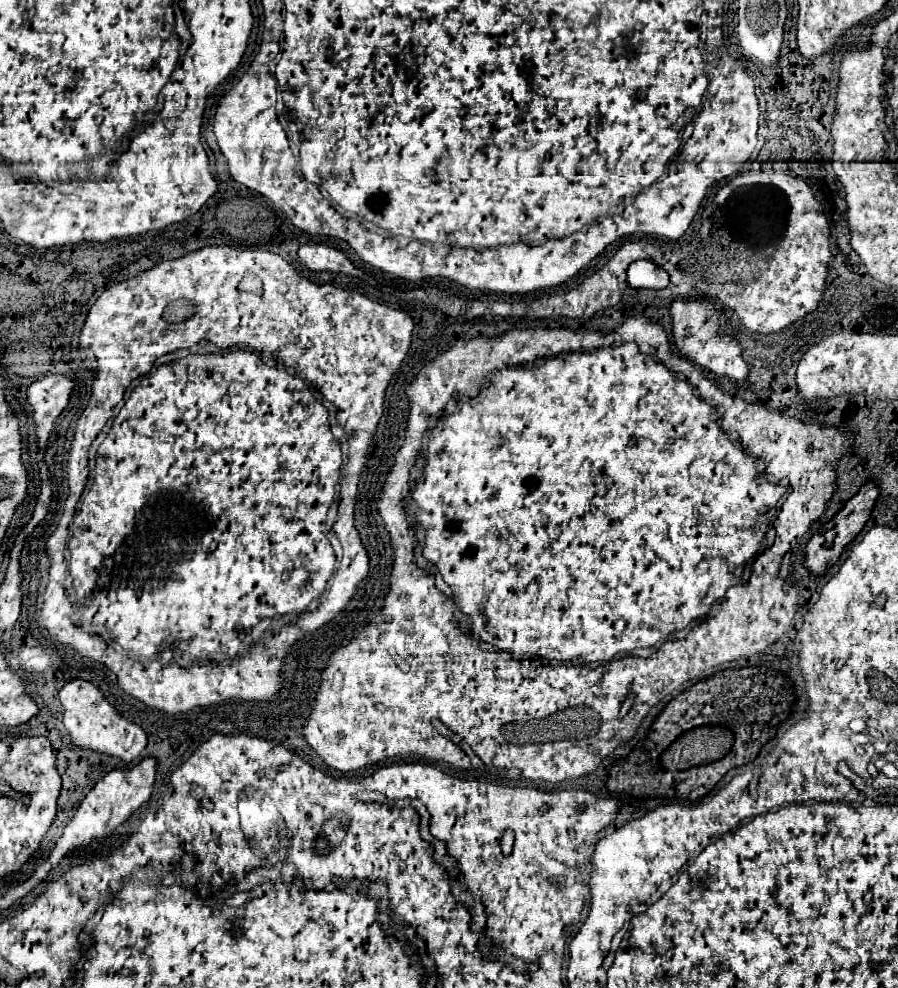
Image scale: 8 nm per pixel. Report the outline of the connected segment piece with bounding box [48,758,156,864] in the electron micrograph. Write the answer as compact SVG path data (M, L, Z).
M144 758L138 766L132 766L132 768L116 768L112 772L108 772L82 800L76 816L70 820L64 834L56 842L54 850L50 852L48 862L56 864L56 860L60 860L60 856L68 856L76 848L88 846L92 840L100 840L100 838L110 836L118 826L122 826L150 798L152 786L154 786L154 774L156 774L156 760L154 758Z

